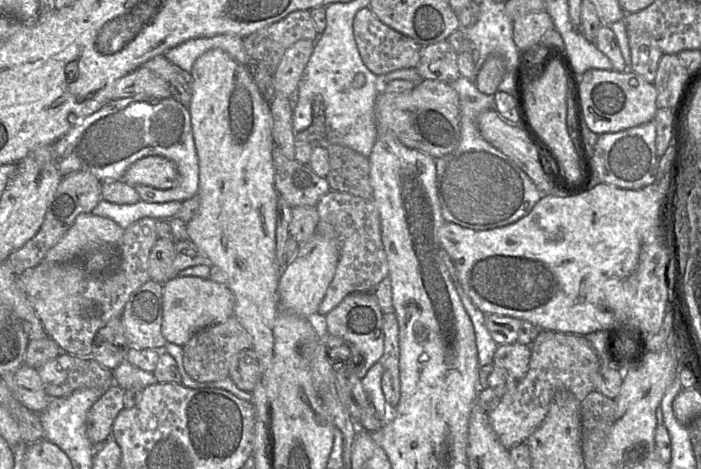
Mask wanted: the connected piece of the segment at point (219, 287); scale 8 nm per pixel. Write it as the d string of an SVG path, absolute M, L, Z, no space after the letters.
M176 276L164 283L162 334L167 342L183 347L198 331L234 315L235 298L226 284L209 278Z

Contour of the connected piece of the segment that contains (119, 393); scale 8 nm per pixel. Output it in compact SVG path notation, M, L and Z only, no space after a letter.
M118 384L111 385L92 405L86 417L87 434L94 446L101 446L112 435L117 415L125 408L125 390Z

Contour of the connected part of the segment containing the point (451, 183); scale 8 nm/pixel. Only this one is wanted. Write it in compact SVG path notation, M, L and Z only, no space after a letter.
M450 84L459 96L460 141L451 153L436 160L436 187L445 222L476 231L512 224L528 215L543 194L530 177L507 155L481 135L478 116L495 109L494 95L478 93L474 88L460 89Z

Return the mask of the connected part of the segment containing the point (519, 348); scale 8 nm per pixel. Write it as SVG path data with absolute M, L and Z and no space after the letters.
M514 342L499 345L494 357L493 366L500 366L517 380L521 380L529 369L531 346Z

